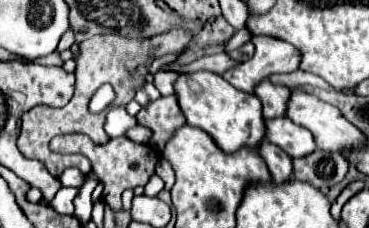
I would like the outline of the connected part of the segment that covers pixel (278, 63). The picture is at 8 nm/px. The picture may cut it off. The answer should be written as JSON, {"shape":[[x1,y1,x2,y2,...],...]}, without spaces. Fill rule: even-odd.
{"shape":[[252,36,252,42,256,46,256,54,248,62,222,74,222,78,234,88,254,94,254,88,262,78,270,74,290,73,299,68,300,52,296,52,292,44,268,36]]}

